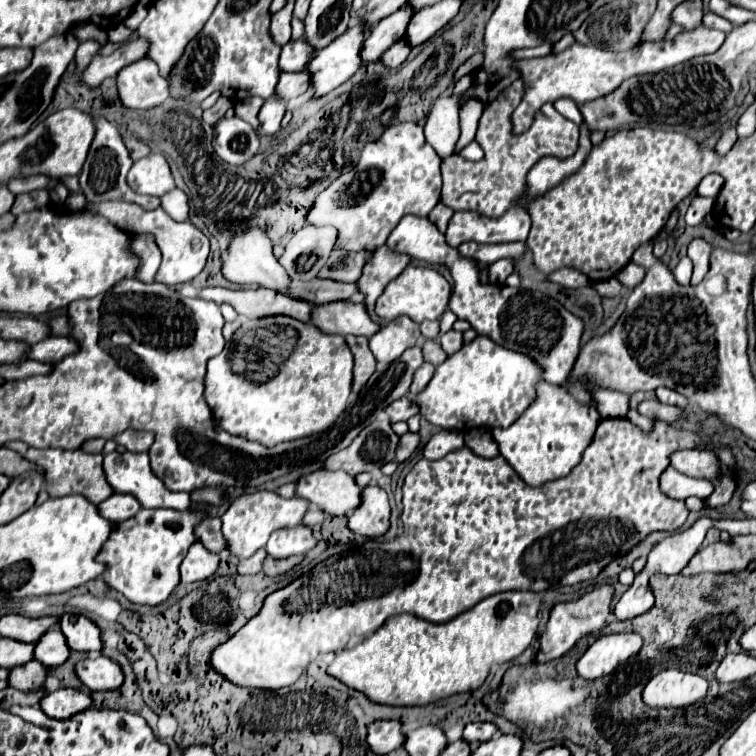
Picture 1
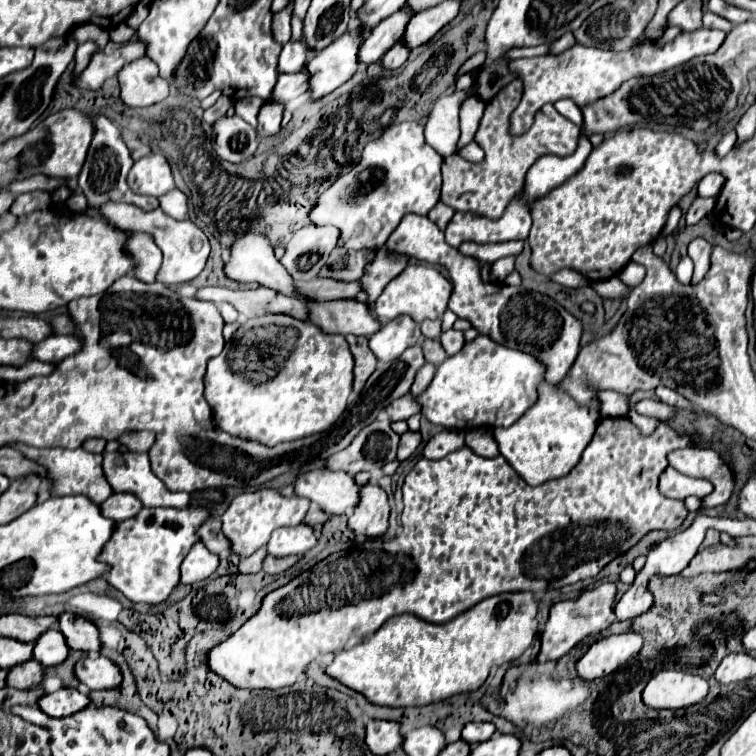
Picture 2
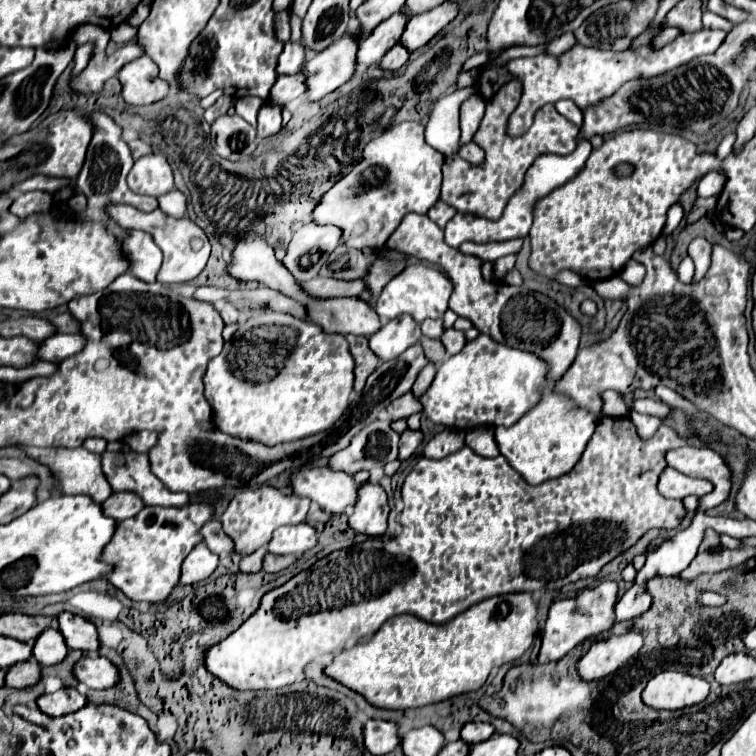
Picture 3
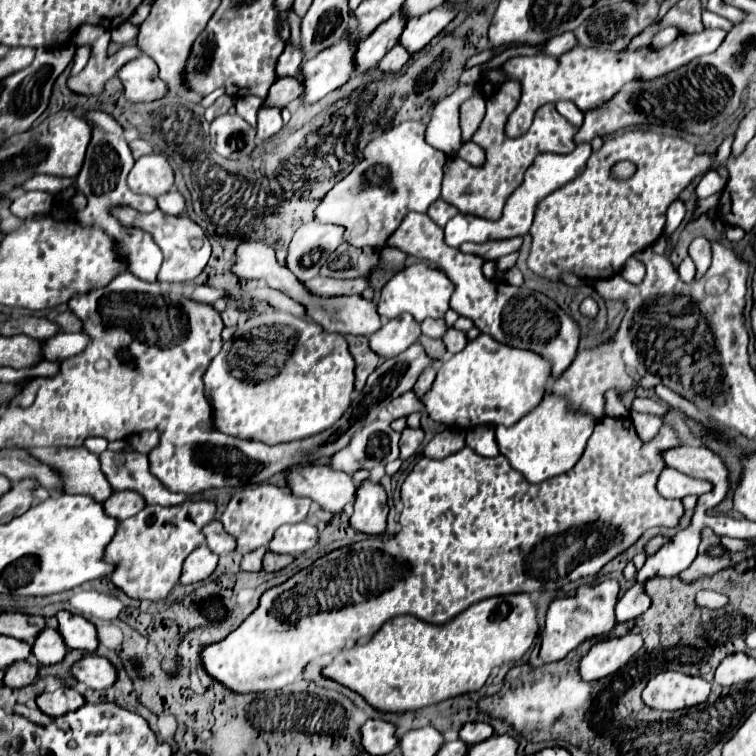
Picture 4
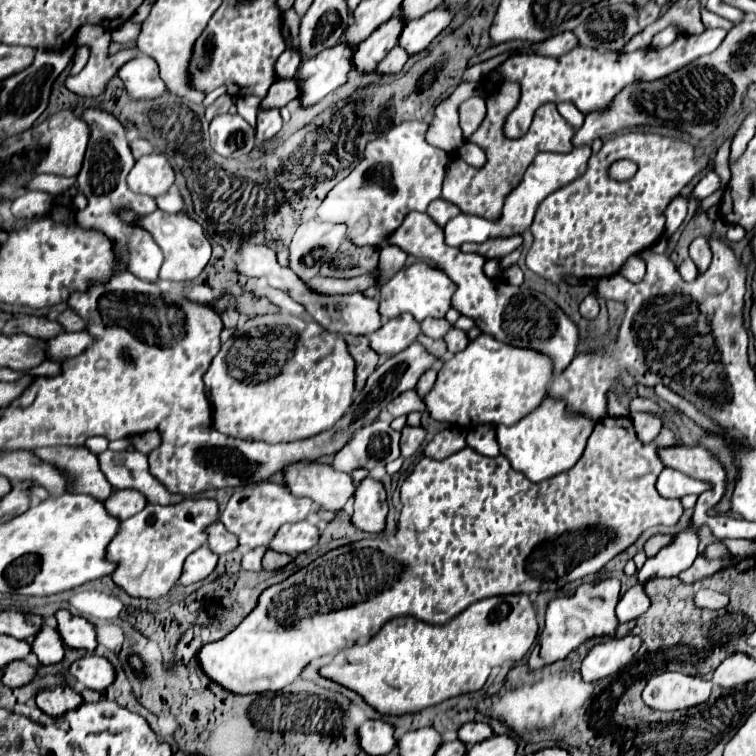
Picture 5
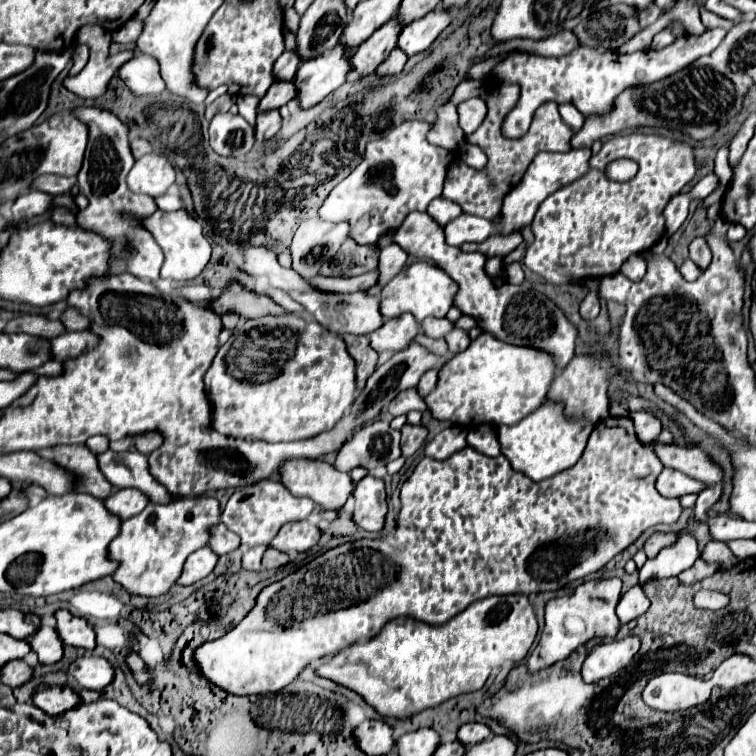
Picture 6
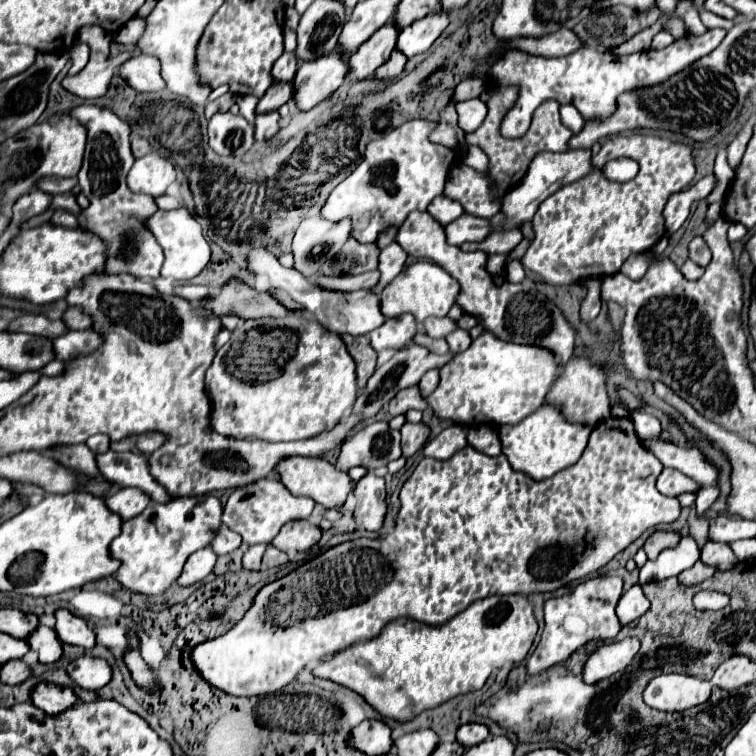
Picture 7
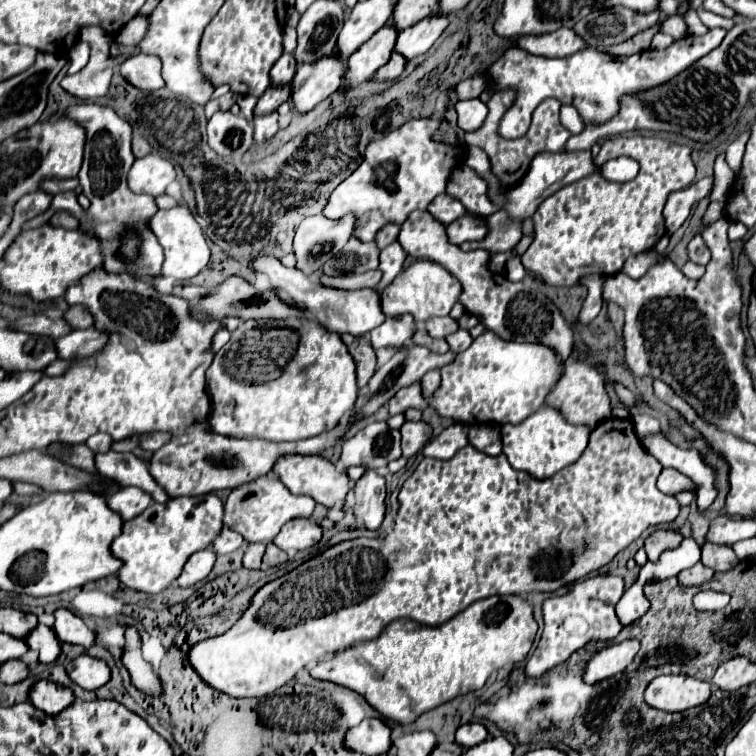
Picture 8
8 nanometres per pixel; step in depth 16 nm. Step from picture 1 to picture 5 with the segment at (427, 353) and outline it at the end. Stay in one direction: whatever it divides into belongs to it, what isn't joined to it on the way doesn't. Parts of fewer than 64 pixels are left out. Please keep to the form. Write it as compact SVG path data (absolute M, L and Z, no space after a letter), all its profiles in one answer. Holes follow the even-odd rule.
M420 334L420 336L418 336L418 342L428 350L428 354L444 358L444 354L446 354L446 344L444 344L444 340L432 340L432 338Z

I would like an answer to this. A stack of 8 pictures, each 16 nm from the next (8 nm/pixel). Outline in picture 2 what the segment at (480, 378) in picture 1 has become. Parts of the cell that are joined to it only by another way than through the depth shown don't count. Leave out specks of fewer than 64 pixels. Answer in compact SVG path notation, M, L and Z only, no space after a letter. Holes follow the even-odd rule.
M476 336L460 352L448 356L438 368L430 386L416 396L426 420L450 430L468 430L478 426L514 424L528 410L538 394L536 386L544 380L544 368L522 352L512 352L488 336Z

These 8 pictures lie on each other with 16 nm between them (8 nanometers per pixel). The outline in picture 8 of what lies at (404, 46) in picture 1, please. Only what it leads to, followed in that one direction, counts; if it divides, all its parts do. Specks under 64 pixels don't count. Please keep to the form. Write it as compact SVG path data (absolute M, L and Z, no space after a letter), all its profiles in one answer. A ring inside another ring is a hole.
M392 52L390 60L376 70L374 80L376 82L386 82L386 80L398 78L402 74L402 70L404 70L404 64L406 64L406 58L402 54L398 54L398 52Z

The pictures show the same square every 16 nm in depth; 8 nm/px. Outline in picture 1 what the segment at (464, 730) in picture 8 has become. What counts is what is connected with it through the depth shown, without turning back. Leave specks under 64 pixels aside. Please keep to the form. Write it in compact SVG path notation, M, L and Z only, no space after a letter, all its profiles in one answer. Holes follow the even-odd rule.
M472 722L472 724L468 724L464 728L464 740L470 742L470 744L474 744L474 742L486 742L486 740L490 740L494 736L496 730L498 728L492 722Z

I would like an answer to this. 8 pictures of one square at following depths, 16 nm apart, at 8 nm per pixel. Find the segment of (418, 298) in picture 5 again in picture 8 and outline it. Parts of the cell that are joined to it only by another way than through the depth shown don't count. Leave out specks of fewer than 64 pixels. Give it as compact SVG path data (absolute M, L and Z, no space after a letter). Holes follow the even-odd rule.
M416 260L382 290L380 304L386 316L400 316L408 312L420 324L432 316L448 316L450 308L456 304L456 296L460 296L460 282L446 268L440 268L436 262Z

